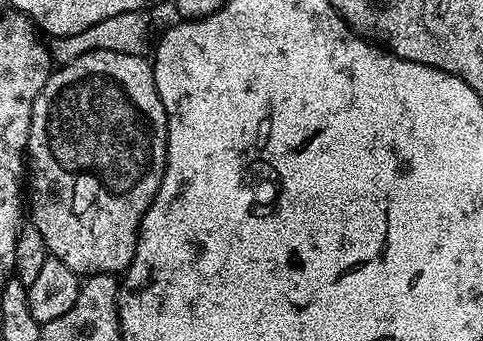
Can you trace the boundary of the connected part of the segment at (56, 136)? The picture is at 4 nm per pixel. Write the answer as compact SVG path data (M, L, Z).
M87 51L71 63L64 63L52 70L45 81L31 114L31 128L27 138L26 162L29 164L29 215L33 218L33 226L45 237L50 258L60 259L69 269L73 269L80 277L89 275L114 275L126 272L133 261L139 226L143 215L149 209L157 189L161 189L161 181L167 164L167 114L165 105L161 105L161 97L155 88L155 69L150 58L116 51Z

